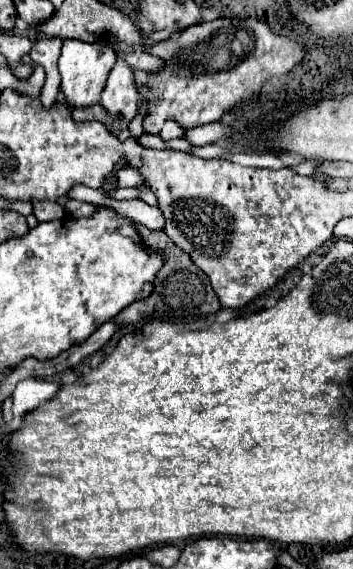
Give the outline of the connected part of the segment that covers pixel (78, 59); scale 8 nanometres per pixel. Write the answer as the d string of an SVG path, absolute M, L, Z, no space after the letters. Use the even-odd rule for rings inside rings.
M65 39L63 51L59 57L59 71L61 71L61 91L65 95L65 101L69 107L89 107L99 101L101 91L105 87L107 75L113 69L117 61L117 53L109 43L95 41L95 43L83 43L77 39Z

